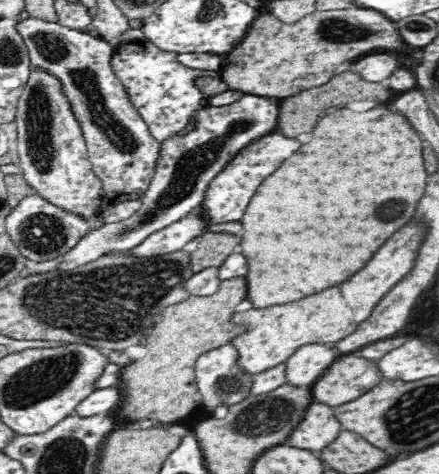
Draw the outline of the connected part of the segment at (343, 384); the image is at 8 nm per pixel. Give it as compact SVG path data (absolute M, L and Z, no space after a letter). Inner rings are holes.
M342 354L312 385L313 401L332 409L354 401L382 381L376 363L359 354Z

